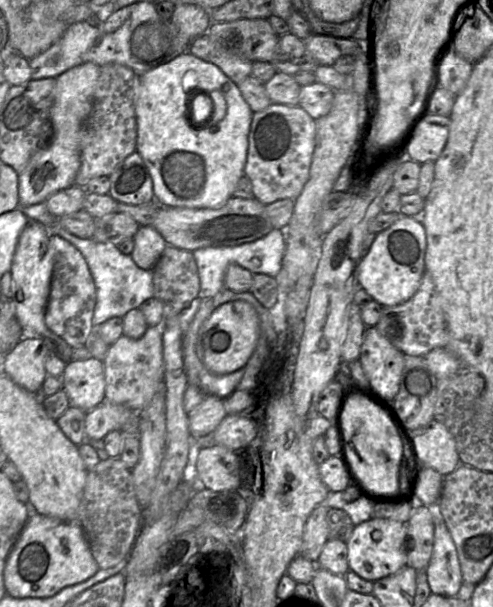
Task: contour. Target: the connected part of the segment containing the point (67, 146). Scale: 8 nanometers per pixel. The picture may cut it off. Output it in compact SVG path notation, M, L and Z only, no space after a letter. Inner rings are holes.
M87 62L68 69L56 77L54 101L51 108L53 135L50 143L29 160L18 179L19 207L44 203L56 192L74 185L81 165L81 129L92 109L93 93L100 66Z

